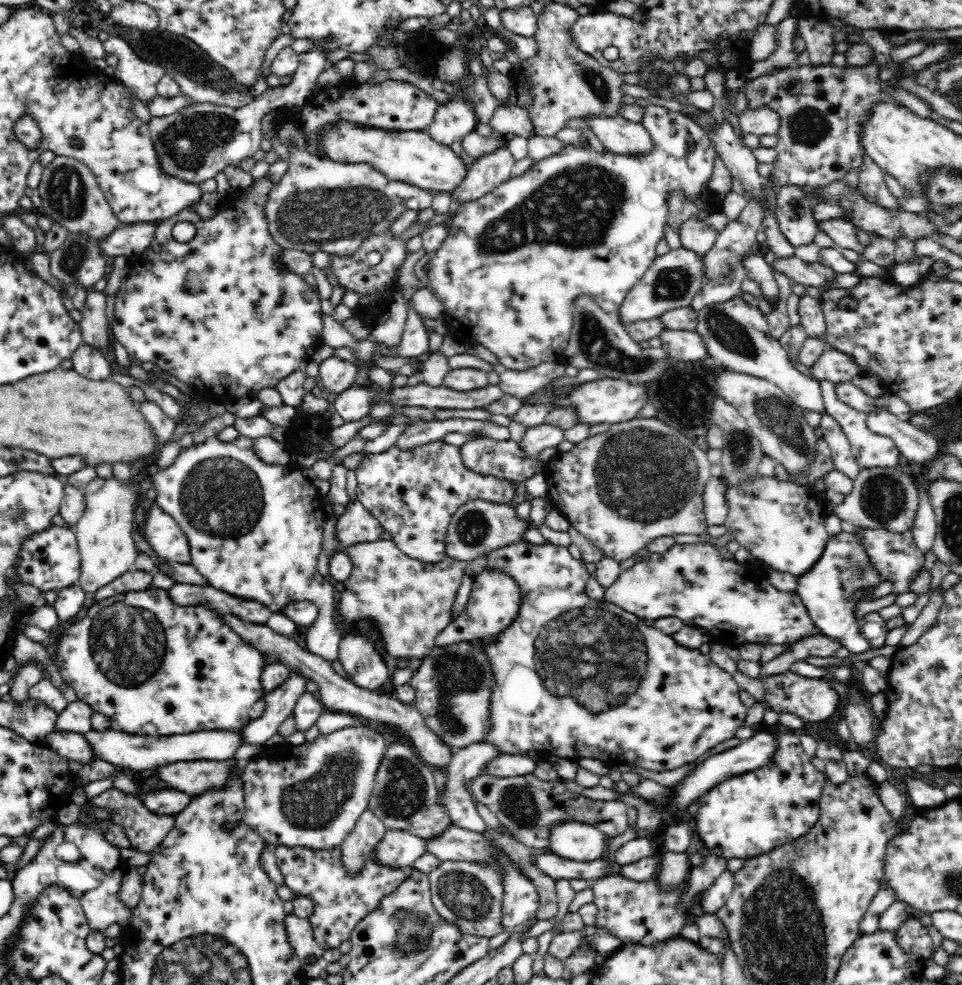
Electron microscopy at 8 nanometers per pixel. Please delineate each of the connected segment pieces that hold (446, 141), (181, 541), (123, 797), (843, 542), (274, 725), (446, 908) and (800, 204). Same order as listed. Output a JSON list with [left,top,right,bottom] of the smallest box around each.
[[426,101,478,146],[143,503,192,565],[91,788,176,852],[797,531,883,654],[241,669,307,746],[429,861,505,938],[774,184,818,248]]

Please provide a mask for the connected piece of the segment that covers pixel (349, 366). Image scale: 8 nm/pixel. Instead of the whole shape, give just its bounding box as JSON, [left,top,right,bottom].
[319,355,357,394]

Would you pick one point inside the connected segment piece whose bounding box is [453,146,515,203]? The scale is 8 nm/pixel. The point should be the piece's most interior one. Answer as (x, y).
(486, 172)

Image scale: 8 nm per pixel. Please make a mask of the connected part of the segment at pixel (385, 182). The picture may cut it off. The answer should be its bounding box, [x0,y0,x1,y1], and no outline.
[262,147,432,256]

